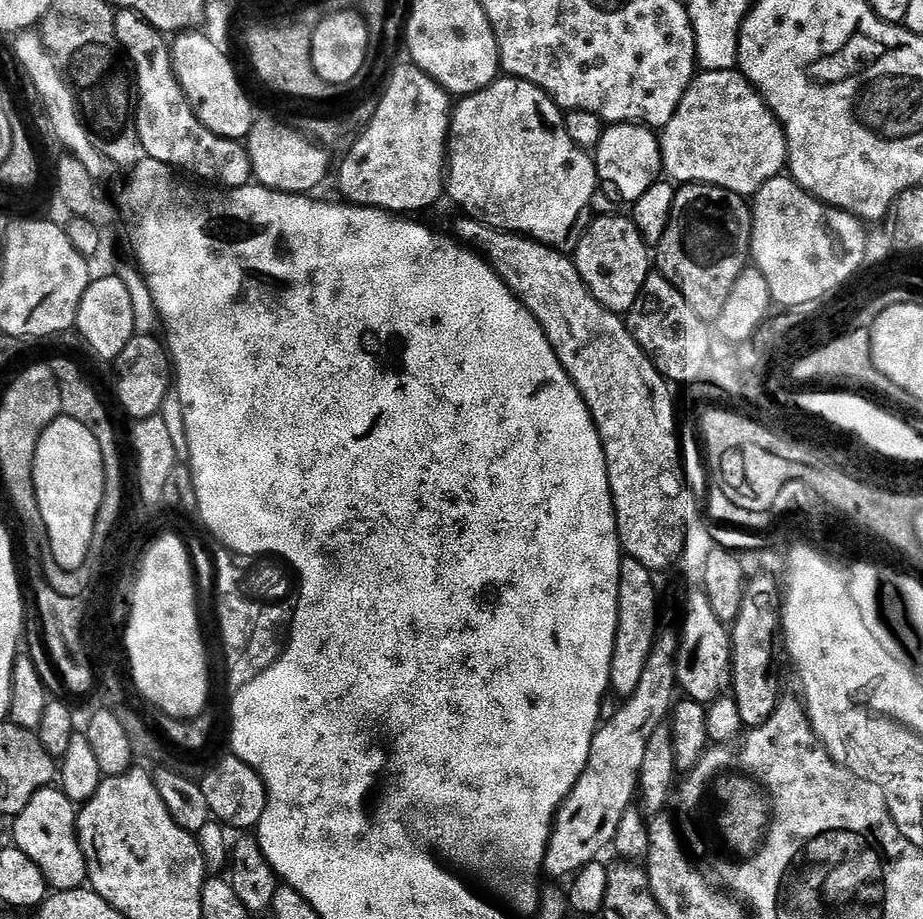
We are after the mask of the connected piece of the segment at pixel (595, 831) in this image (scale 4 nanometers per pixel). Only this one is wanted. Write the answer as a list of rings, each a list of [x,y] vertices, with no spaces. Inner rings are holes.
[[[661,635],[652,648],[650,658],[646,662],[646,670],[642,670],[642,679],[638,682],[638,690],[623,701],[624,704],[612,717],[605,719],[596,729],[596,737],[592,740],[588,761],[584,767],[585,772],[578,778],[572,788],[572,793],[564,799],[556,818],[552,822],[552,837],[548,839],[548,849],[544,855],[543,871],[552,876],[565,876],[571,878],[584,868],[593,863],[596,856],[604,847],[608,848],[616,837],[616,830],[624,816],[628,815],[632,807],[632,796],[637,795],[642,770],[642,757],[646,754],[646,742],[654,730],[658,730],[669,719],[674,708],[674,701],[678,696],[676,682],[676,649],[678,640],[675,635]]]

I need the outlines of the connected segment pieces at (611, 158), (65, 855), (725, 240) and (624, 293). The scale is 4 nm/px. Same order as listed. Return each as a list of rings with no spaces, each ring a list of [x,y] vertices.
[[[610,124],[605,127],[602,138],[598,146],[594,149],[594,159],[596,161],[596,174],[601,185],[609,184],[613,188],[611,191],[617,197],[621,196],[628,206],[635,204],[650,186],[654,186],[661,179],[664,163],[660,153],[660,137],[653,129],[642,124]]]
[[[59,787],[41,788],[26,802],[26,806],[15,813],[16,825],[12,828],[15,847],[29,856],[42,870],[44,877],[55,891],[65,892],[81,887],[88,879],[88,867],[84,865],[84,855],[80,841],[76,839],[77,805],[66,798]]]
[[[681,184],[668,215],[666,234],[654,248],[654,264],[690,302],[698,318],[714,322],[750,260],[752,210],[745,197],[713,184]]]
[[[600,214],[589,223],[576,244],[574,263],[582,282],[603,308],[617,314],[627,314],[632,311],[650,275],[650,248],[631,218],[616,215]]]

